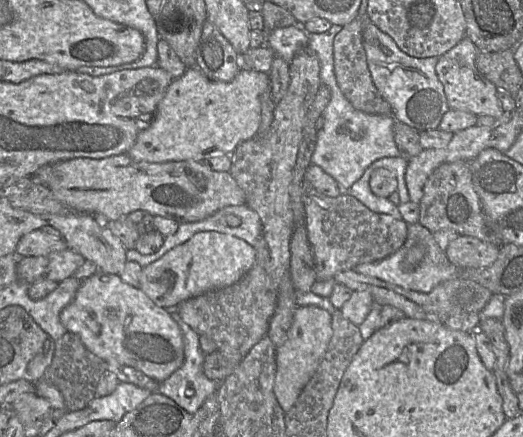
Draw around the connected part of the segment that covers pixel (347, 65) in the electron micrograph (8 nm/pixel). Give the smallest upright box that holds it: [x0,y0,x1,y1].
[334,16,392,116]

